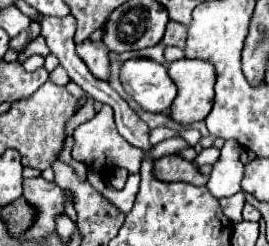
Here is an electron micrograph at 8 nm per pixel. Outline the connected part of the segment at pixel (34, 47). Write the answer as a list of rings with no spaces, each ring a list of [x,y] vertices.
[[[40,35],[35,40],[33,40],[22,53],[20,53],[18,62],[23,64],[23,62],[32,55],[37,54],[46,57],[49,53],[50,50],[48,46],[46,46],[46,41],[44,37]]]

